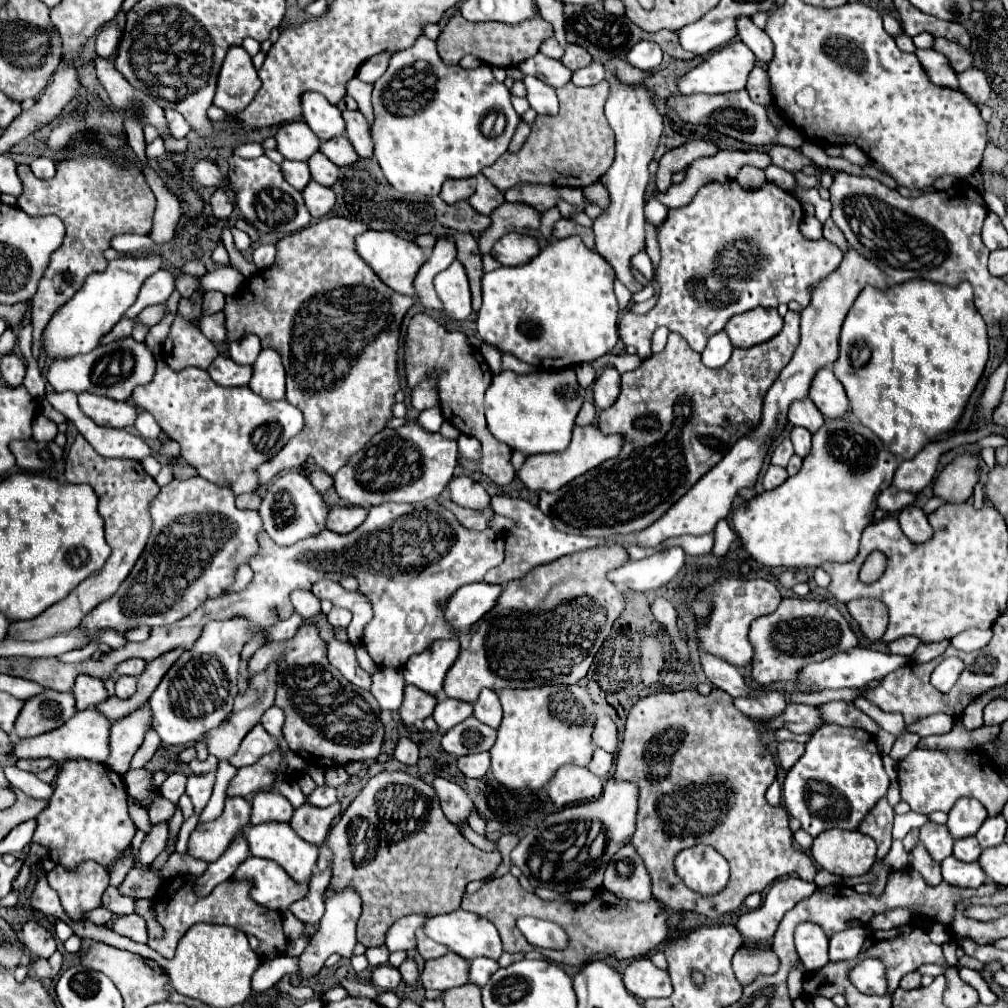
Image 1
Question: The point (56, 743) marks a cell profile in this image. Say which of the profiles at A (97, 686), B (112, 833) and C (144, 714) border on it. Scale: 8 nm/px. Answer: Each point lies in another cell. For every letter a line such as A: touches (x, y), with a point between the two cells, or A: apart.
A: touches (87, 708)
B: touches (84, 758)
C: touches (109, 742)

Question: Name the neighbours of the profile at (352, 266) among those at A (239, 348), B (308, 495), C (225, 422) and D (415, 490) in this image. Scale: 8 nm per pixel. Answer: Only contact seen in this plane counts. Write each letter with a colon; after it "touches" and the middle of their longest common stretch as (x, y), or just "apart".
A: touches (245, 335)
B: touches (284, 472)
C: touches (287, 442)
D: touches (359, 449)

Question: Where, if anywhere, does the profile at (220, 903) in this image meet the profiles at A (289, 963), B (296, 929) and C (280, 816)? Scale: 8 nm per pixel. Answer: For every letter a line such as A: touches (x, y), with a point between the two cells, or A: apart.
A: touches (272, 960)
B: touches (283, 929)
C: apart

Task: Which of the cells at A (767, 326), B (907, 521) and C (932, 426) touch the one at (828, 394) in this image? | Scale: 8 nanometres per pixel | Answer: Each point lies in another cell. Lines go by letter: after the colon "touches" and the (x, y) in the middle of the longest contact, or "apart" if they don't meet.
A: apart
B: apart
C: touches (842, 387)

